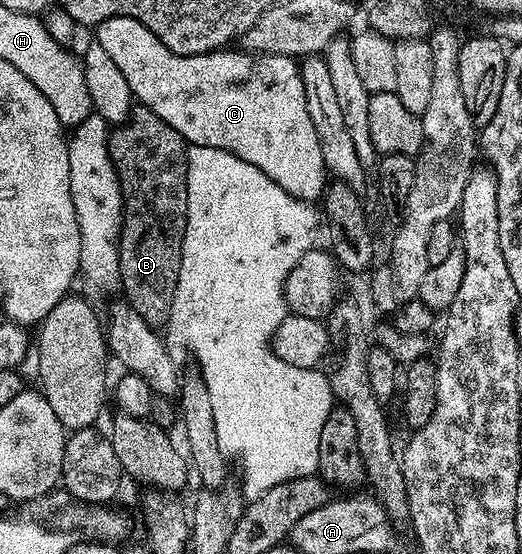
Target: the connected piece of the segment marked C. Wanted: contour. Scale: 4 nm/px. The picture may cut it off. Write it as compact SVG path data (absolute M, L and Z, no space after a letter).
M124 16L105 18L103 25L96 27L94 32L94 43L102 46L109 54L109 58L113 58L117 70L121 70L121 74L125 74L125 82L129 82L129 90L131 91L132 97L136 101L143 103L149 110L153 110L153 114L157 114L157 118L169 122L169 126L173 126L173 130L177 130L177 134L181 134L188 145L209 146L210 148L225 150L229 154L233 154L237 158L241 158L245 162L257 166L257 170L261 170L266 176L273 178L273 182L277 182L277 186L281 186L281 190L293 194L293 198L297 198L298 200L315 202L322 197L329 183L329 173L325 162L321 158L321 142L317 142L317 130L313 130L313 118L309 118L309 106L305 106L305 86L301 82L299 64L292 57L254 56L246 50L238 50L239 52L216 50L213 52L202 52L196 56L173 54L165 46L165 42L161 42L161 38L157 38L157 34L153 34L153 30L141 26L141 22L137 22L137 18L125 18Z

